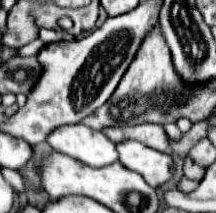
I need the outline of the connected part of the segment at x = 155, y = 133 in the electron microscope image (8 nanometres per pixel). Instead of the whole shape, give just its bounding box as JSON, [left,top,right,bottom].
[103,124,173,154]

